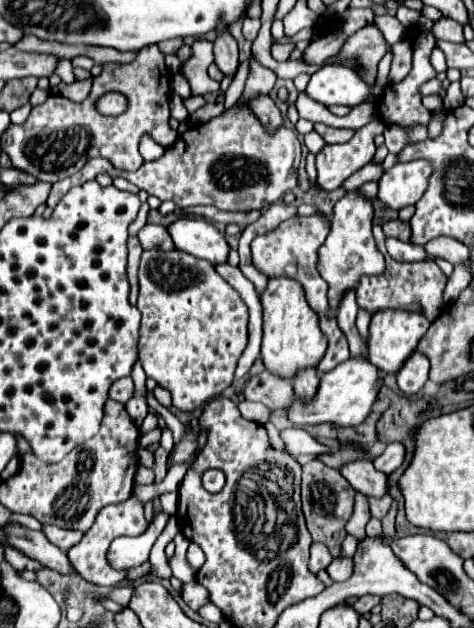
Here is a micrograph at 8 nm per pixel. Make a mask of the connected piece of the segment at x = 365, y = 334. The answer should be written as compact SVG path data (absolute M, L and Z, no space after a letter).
M359 309L359 313L357 313L357 329L359 329L359 335L361 335L361 339L365 343L369 341L369 319L371 319L371 315L363 313L363 309Z

